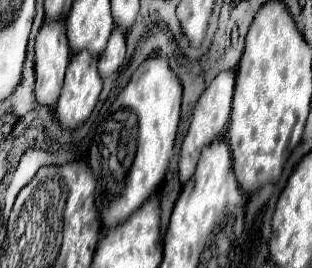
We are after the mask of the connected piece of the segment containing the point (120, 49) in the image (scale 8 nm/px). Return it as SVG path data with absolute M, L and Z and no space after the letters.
M113 29L109 43L107 43L107 49L99 57L99 73L103 79L111 77L119 71L119 67L125 61L125 51L127 51L125 33L121 29Z

